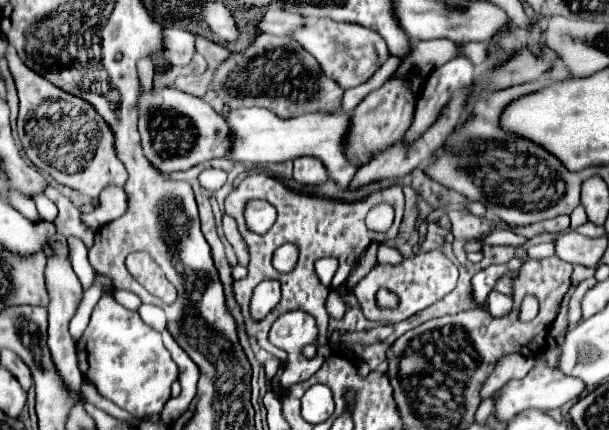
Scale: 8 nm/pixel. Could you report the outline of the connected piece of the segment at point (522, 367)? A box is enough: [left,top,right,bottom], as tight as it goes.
[482,354,534,398]

